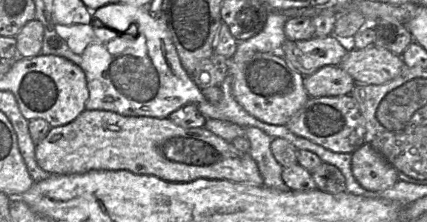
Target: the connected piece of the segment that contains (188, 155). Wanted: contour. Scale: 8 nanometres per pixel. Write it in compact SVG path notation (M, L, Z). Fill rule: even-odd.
M84 110L72 122L52 127L35 146L35 159L41 169L51 174L82 174L91 170L126 170L136 175L152 175L161 180L186 183L196 179L228 180L263 186L256 162L249 153L237 150L231 142L204 127L184 128L169 118L123 116L106 110Z

